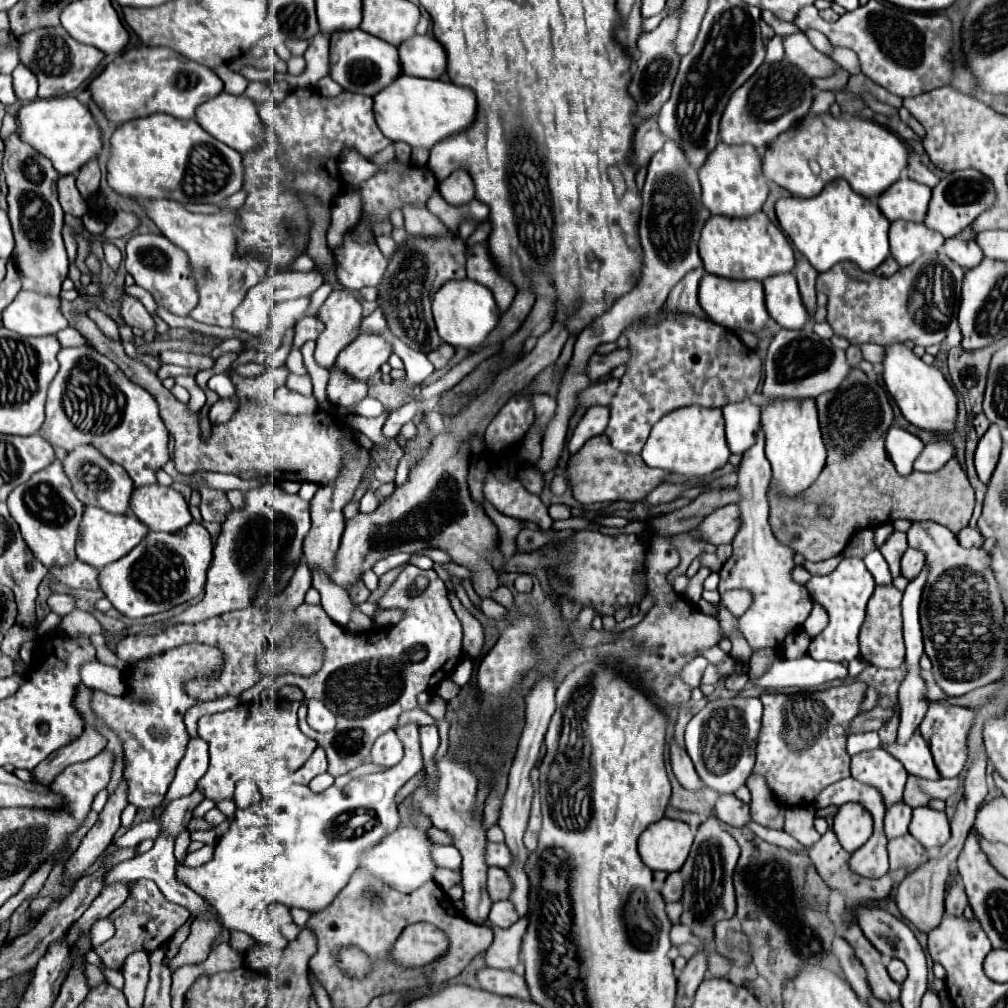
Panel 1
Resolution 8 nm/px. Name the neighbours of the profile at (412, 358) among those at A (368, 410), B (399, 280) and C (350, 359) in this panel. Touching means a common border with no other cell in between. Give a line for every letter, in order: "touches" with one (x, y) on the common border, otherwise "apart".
A: apart
B: touches (409, 346)
C: touches (391, 346)

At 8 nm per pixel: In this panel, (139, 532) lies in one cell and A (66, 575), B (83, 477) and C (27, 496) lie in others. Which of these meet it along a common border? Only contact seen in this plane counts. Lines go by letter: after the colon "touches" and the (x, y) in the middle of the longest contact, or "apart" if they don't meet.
A: touches (87, 563)
B: touches (105, 509)
C: touches (77, 531)

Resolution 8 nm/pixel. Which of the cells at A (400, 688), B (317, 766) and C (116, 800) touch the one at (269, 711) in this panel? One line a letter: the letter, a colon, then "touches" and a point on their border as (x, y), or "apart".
A: touches (301, 730)
B: touches (300, 766)
C: apart

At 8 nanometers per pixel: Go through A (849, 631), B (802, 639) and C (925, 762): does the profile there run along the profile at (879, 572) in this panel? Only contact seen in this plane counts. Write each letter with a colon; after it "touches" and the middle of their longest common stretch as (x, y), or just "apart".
A: touches (870, 572)
B: apart
C: apart

